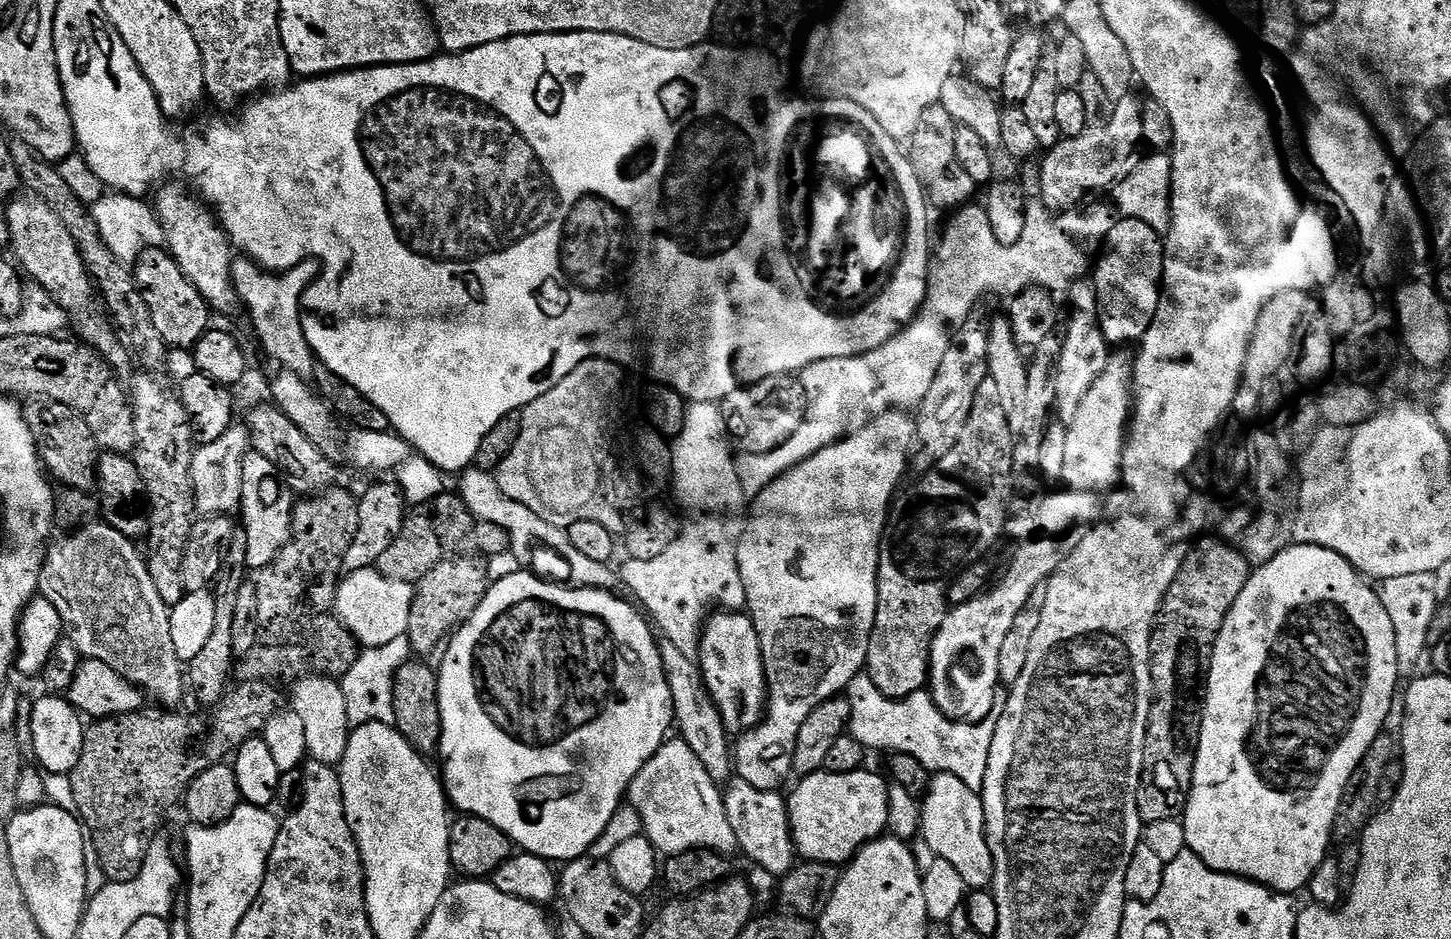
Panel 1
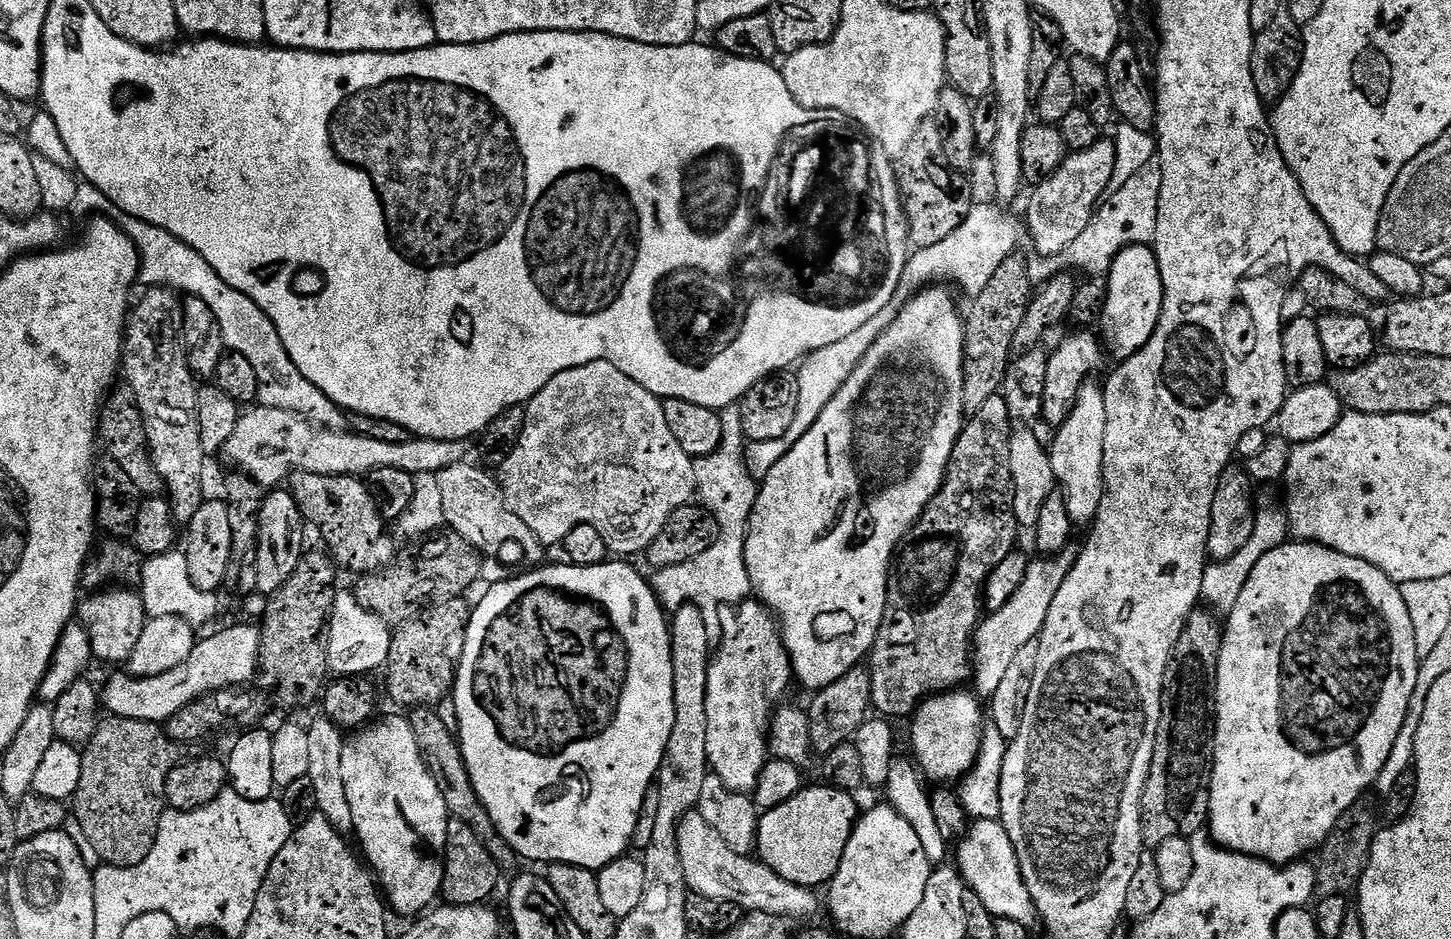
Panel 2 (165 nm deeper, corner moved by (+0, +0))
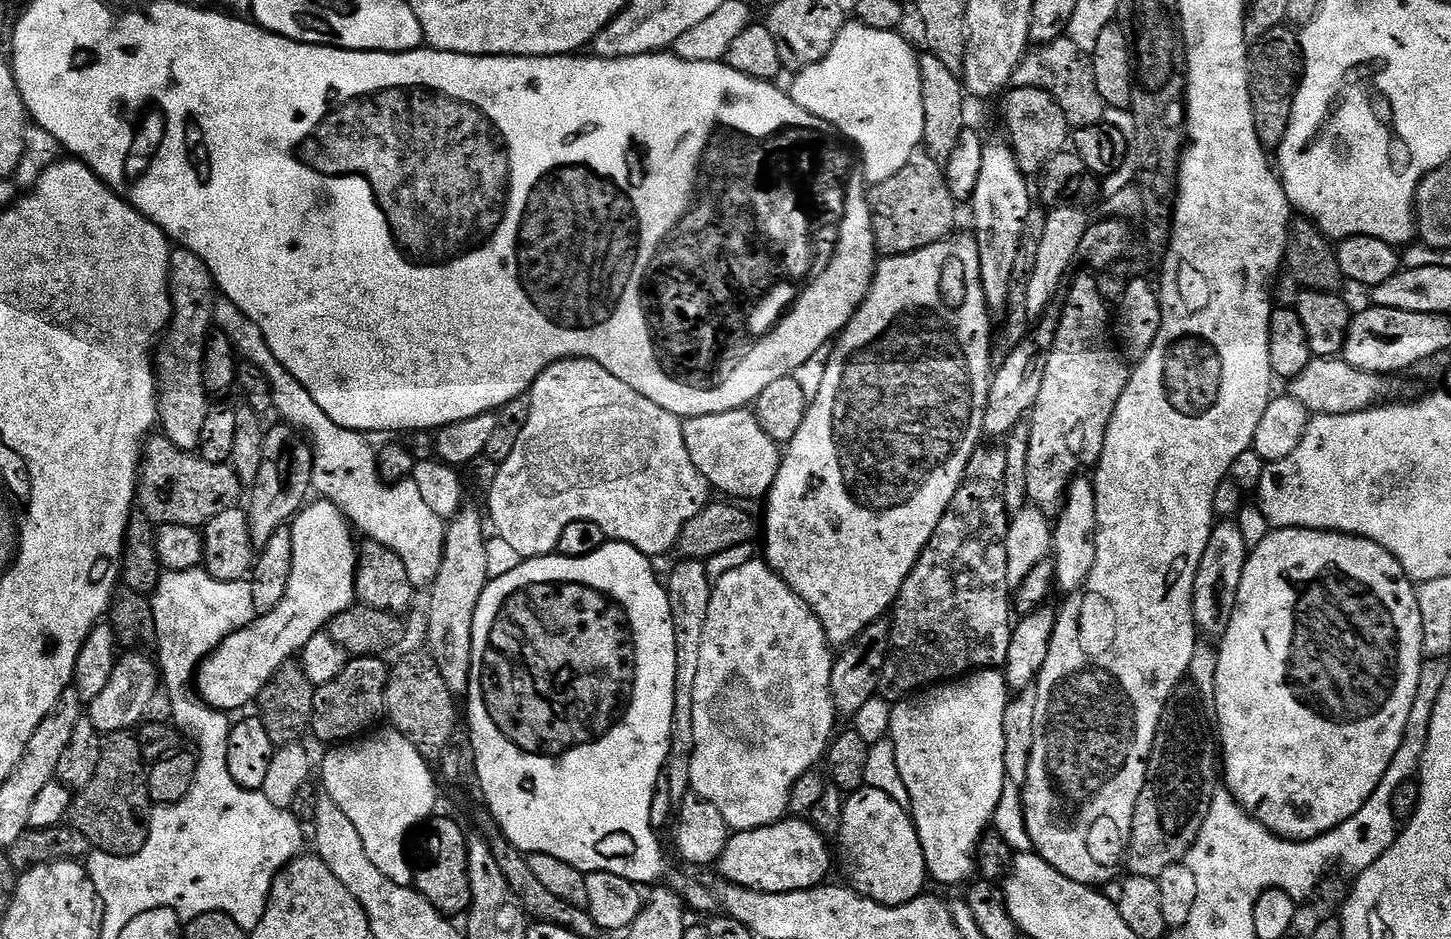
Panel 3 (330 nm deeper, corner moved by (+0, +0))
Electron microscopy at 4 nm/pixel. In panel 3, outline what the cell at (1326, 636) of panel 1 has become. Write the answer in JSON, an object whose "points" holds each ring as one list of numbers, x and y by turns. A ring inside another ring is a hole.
{"points":[[1277,528,1269,531,1267,536,1259,537,1248,553,1246,570,1242,570,1242,586,1238,586,1230,626,1218,644,1214,715,1220,723,1218,744,1222,749,1222,780,1232,797,1258,823,1283,840,1313,840,1354,818,1354,814,1366,806,1370,794,1378,790,1378,782,1382,782,1390,762,1394,762,1394,754,1398,754,1398,746,1402,746,1406,722,1410,722,1410,706,1414,706,1414,694,1418,694,1418,674,1425,659,1422,610,1418,610,1416,584,1404,573,1400,563,1382,550,1382,546,1361,536,1319,532,1313,528]]}

